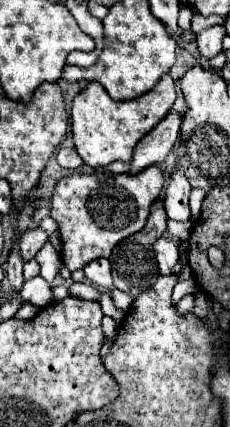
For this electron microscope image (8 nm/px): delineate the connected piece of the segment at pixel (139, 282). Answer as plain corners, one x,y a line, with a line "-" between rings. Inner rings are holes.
157,200
153,204
153,210
151,210
151,216
147,220
147,224
143,226
143,230
139,230
137,234
133,234
131,238
123,240
121,244
115,246
109,262
111,262
111,270
113,270
113,280
115,280
115,286
117,290
121,292
127,292
131,294
133,298
137,298
143,290
149,290
157,278
159,278
159,268
157,268
157,262
155,262
155,252
153,252
153,244
159,236
163,236
165,232
165,210
163,210
163,204
161,200

